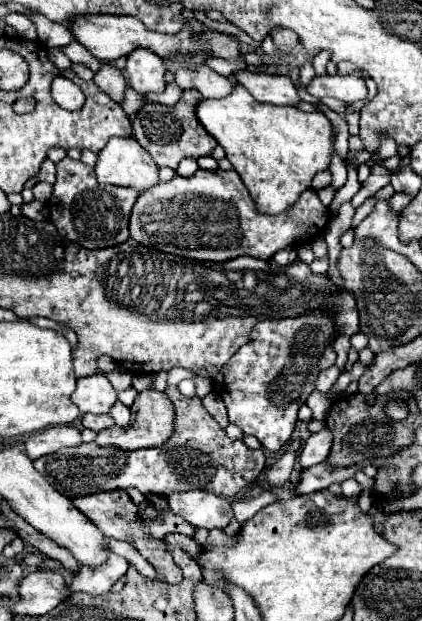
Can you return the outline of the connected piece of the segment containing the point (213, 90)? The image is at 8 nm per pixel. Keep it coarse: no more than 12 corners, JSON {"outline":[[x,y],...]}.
{"outline":[[208,65],[178,69],[180,89],[198,89],[206,99],[226,97],[230,79]]}

